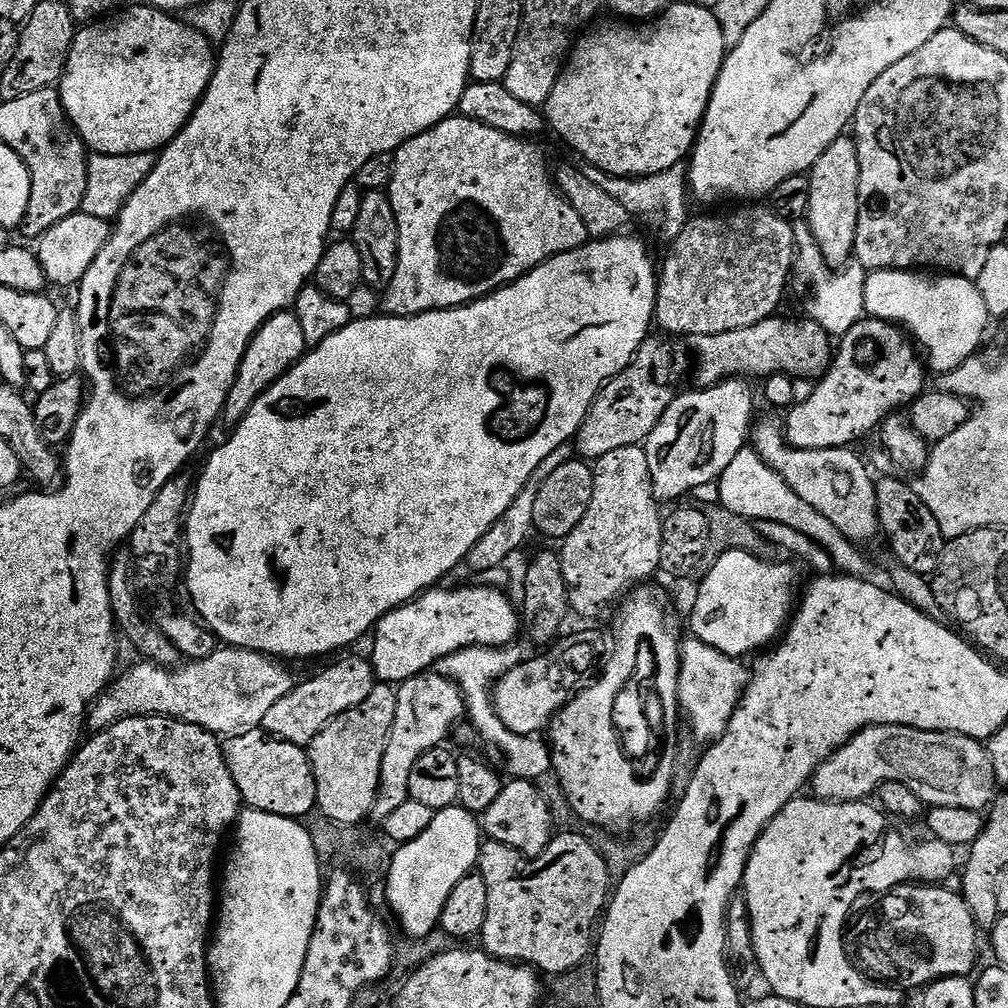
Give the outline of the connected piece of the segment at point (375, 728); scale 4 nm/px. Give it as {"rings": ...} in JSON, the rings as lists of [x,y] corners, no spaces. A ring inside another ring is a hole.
{"rings":[[[377,683],[374,690],[358,706],[338,714],[306,746],[308,761],[316,783],[316,808],[319,815],[343,826],[360,826],[371,817],[372,807],[378,794],[378,782],[382,770],[382,754],[390,738],[390,726],[394,726],[394,710],[398,710],[396,688],[391,684]]]}

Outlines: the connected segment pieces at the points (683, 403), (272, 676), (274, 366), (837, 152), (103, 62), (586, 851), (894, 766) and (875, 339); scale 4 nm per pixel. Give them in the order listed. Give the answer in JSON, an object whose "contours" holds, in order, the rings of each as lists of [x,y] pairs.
{"contours":[[[[729,378],[722,384],[701,387],[700,392],[688,392],[677,395],[672,405],[662,414],[658,426],[648,435],[643,445],[646,458],[650,462],[652,492],[657,501],[676,500],[687,494],[691,488],[700,488],[719,480],[726,466],[750,440],[750,429],[754,424],[752,416],[752,392],[745,381],[740,378]]],[[[231,646],[217,647],[214,654],[173,668],[137,662],[121,671],[101,692],[88,709],[86,724],[93,733],[98,733],[127,716],[170,716],[224,738],[251,732],[263,725],[270,706],[290,694],[294,687],[291,674],[280,664],[283,663],[279,659],[262,652]]],[[[295,311],[275,312],[252,335],[252,341],[248,343],[248,349],[238,366],[238,374],[230,386],[230,394],[224,403],[223,423],[228,423],[228,426],[239,424],[242,417],[250,410],[250,406],[254,406],[254,402],[258,402],[258,398],[275,380],[280,380],[282,374],[289,372],[292,365],[297,364],[304,357],[308,347],[306,334],[302,334],[302,322],[298,322]]],[[[849,135],[839,136],[827,147],[818,162],[808,173],[810,182],[810,206],[807,221],[815,240],[814,248],[832,270],[840,270],[851,261],[856,246],[858,230],[858,166],[856,141]]],[[[151,6],[119,12],[77,31],[68,65],[64,67],[64,77],[58,85],[64,113],[72,121],[72,127],[85,145],[101,156],[129,156],[163,149],[192,117],[212,80],[214,67],[213,45],[195,27],[188,25],[187,28],[182,21],[176,20],[180,18],[175,15]]],[[[564,830],[553,835],[546,850],[531,858],[502,846],[502,842],[485,839],[480,846],[478,871],[486,882],[486,922],[478,937],[479,943],[484,943],[483,951],[496,960],[510,960],[553,978],[589,959],[594,948],[594,929],[610,899],[610,877],[602,854],[579,831]]],[[[876,724],[856,733],[817,770],[810,781],[810,788],[811,791],[816,791],[813,793],[821,800],[864,802],[875,793],[877,786],[882,782],[902,782],[902,786],[910,786],[910,790],[914,790],[916,797],[926,806],[958,806],[962,810],[974,810],[979,813],[983,813],[991,805],[998,792],[988,749],[981,741],[953,732],[923,732],[917,728],[897,724]]],[[[863,318],[848,333],[839,337],[832,364],[828,367],[828,373],[820,377],[813,387],[817,388],[805,400],[803,397],[787,409],[786,435],[795,447],[810,450],[855,445],[855,440],[862,439],[867,432],[875,433],[885,417],[903,409],[900,408],[903,404],[904,407],[911,405],[925,391],[924,372],[926,364],[917,345],[897,325],[889,324],[887,320]]]]}

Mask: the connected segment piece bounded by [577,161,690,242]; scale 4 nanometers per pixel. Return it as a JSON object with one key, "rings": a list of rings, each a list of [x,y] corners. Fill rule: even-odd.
{"rings":[[[581,161],[577,168],[590,182],[597,183],[598,186],[602,187],[602,190],[606,191],[606,194],[613,195],[616,202],[626,207],[629,215],[642,214],[644,216],[652,216],[654,214],[666,214],[670,210],[670,204],[672,204],[672,212],[670,214],[672,222],[666,222],[662,226],[662,234],[666,238],[665,241],[671,242],[675,240],[690,219],[690,211],[688,212],[687,206],[687,204],[690,204],[690,200],[688,197],[688,165],[686,162],[675,163],[668,170],[641,177],[610,175],[588,161]]]}

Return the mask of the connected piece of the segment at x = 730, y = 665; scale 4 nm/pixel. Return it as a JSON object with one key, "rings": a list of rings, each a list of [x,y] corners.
{"rings":[[[688,638],[680,645],[680,677],[678,678],[678,708],[684,711],[686,724],[705,742],[715,742],[726,730],[734,710],[744,695],[750,672],[739,659],[727,656],[706,642]]]}

